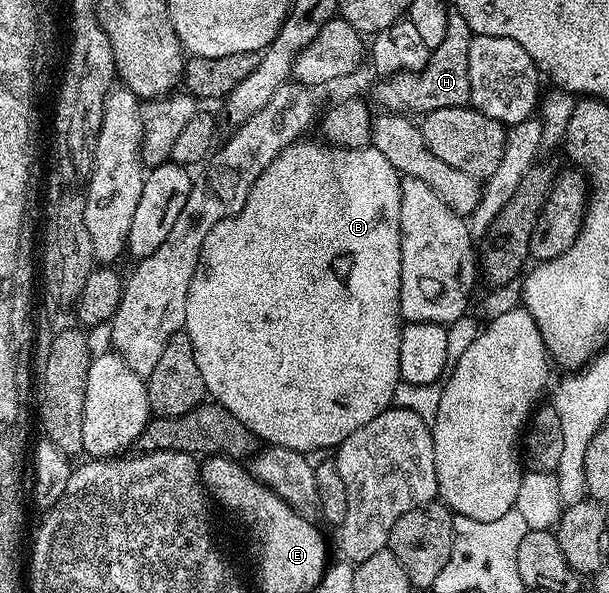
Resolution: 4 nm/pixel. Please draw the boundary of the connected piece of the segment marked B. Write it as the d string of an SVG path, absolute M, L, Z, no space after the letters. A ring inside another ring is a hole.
M300 138L285 150L281 150L281 154L277 154L277 158L273 158L273 162L269 162L265 174L261 174L261 178L257 178L257 182L253 182L253 190L249 190L249 198L245 198L245 206L241 206L241 210L237 214L225 217L221 222L217 222L217 226L213 226L213 230L209 230L209 234L201 246L201 254L197 262L197 270L193 274L193 282L187 291L185 330L193 342L193 354L197 358L197 370L201 370L201 378L207 387L207 396L214 403L220 404L225 410L229 410L229 414L233 414L233 418L245 422L245 426L249 426L249 430L253 430L253 434L259 437L264 445L288 447L289 450L312 454L311 452L317 451L318 448L338 449L339 444L345 442L345 438L349 438L349 434L353 434L353 430L361 430L361 426L365 426L365 422L373 422L373 418L377 418L377 414L381 414L385 409L392 407L395 399L395 387L401 382L398 368L398 347L401 346L401 338L399 337L401 329L399 314L399 299L401 298L401 174L393 166L393 162L389 162L389 158L385 158L385 154L381 154L381 150L376 148L370 146L365 148L336 148L326 142L320 142L318 139L316 139L317 141L307 139Z

